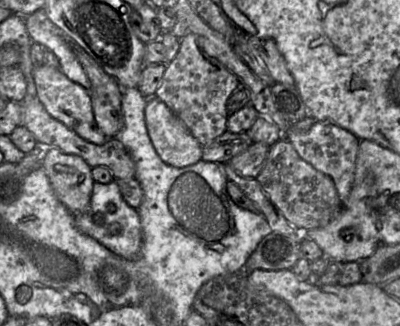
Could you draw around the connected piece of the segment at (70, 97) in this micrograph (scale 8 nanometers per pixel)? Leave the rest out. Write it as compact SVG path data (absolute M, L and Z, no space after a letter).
M35 66L33 78L37 97L53 118L62 122L88 142L102 145L108 140L96 124L89 91L67 78L60 69L50 66Z

